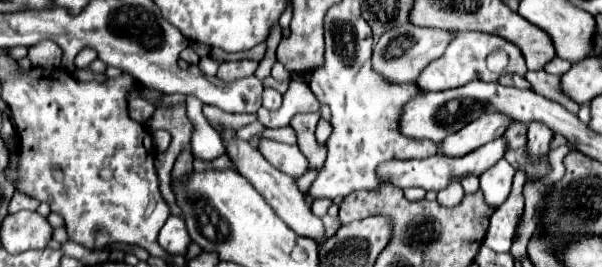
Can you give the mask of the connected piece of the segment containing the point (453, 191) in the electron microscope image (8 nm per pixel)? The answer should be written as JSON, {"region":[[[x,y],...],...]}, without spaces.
{"region":[[[451,182],[447,188],[439,190],[437,194],[437,202],[441,202],[443,206],[453,206],[455,202],[461,202],[461,196],[463,196],[463,188],[459,182]]]}

